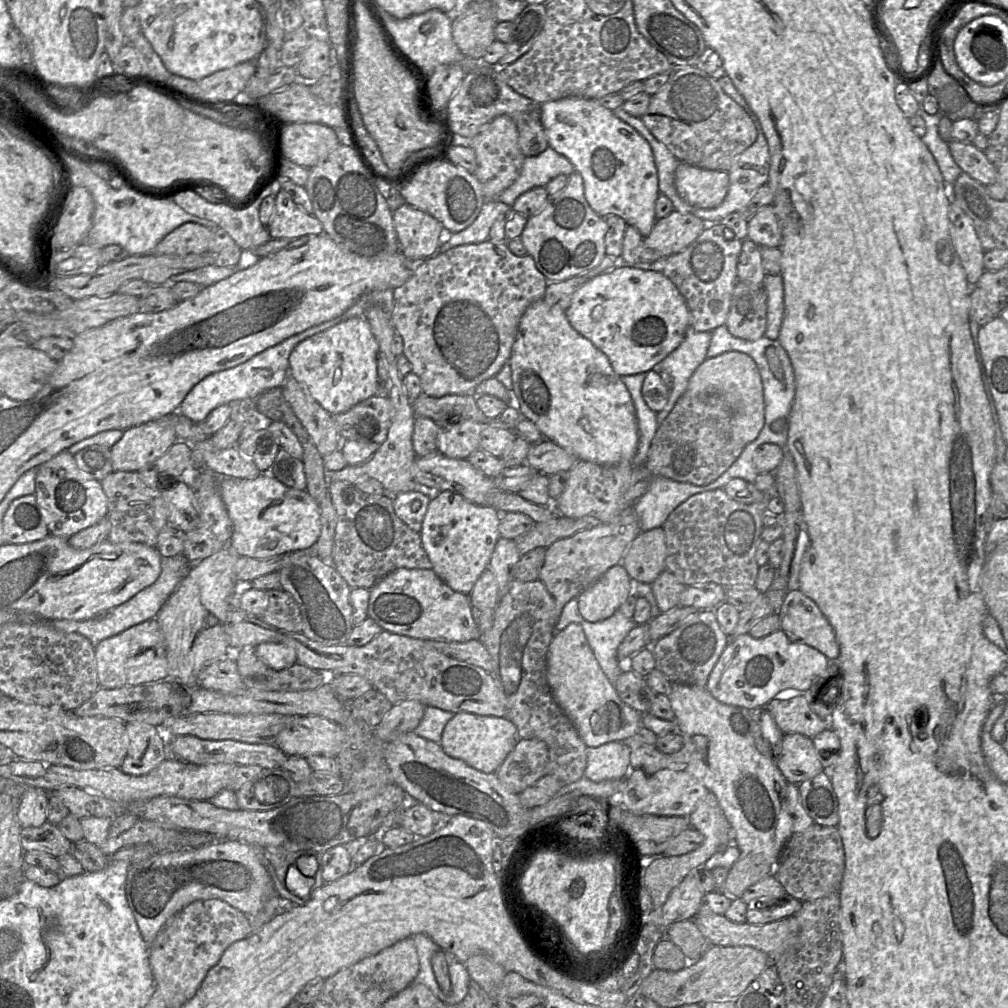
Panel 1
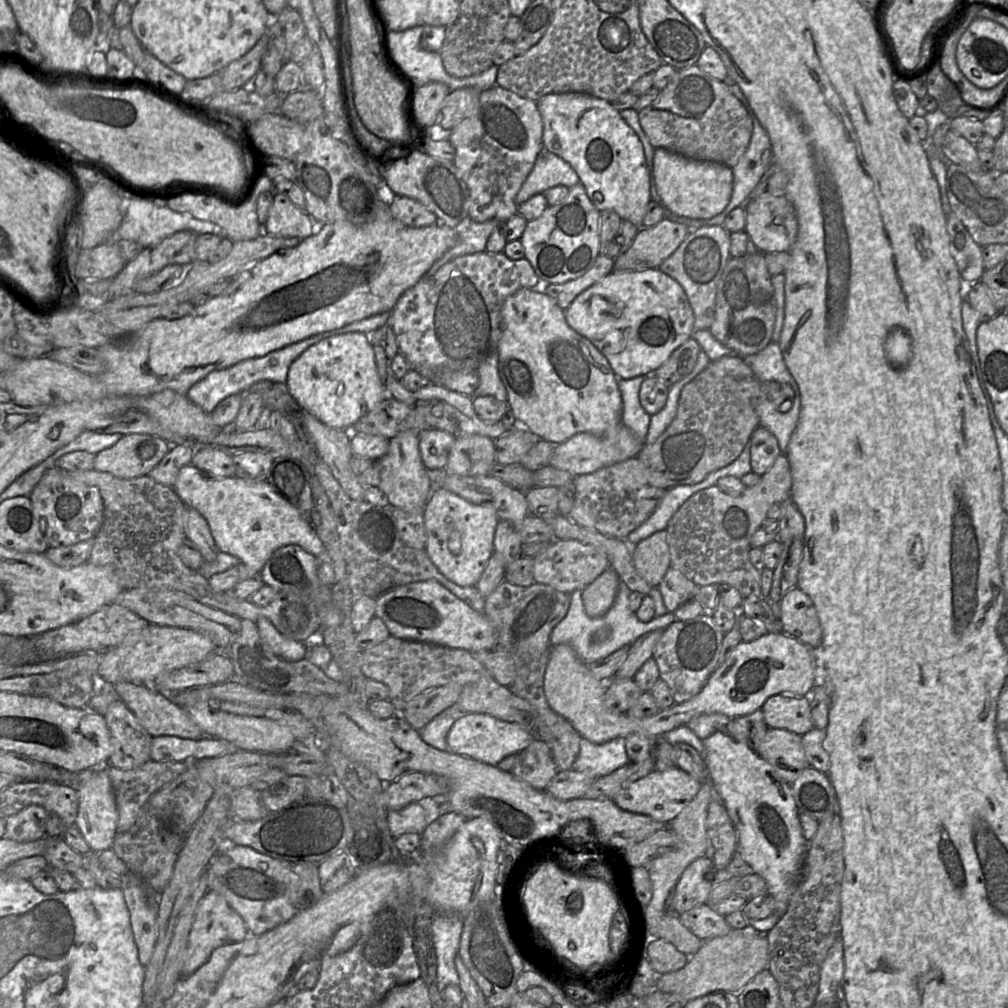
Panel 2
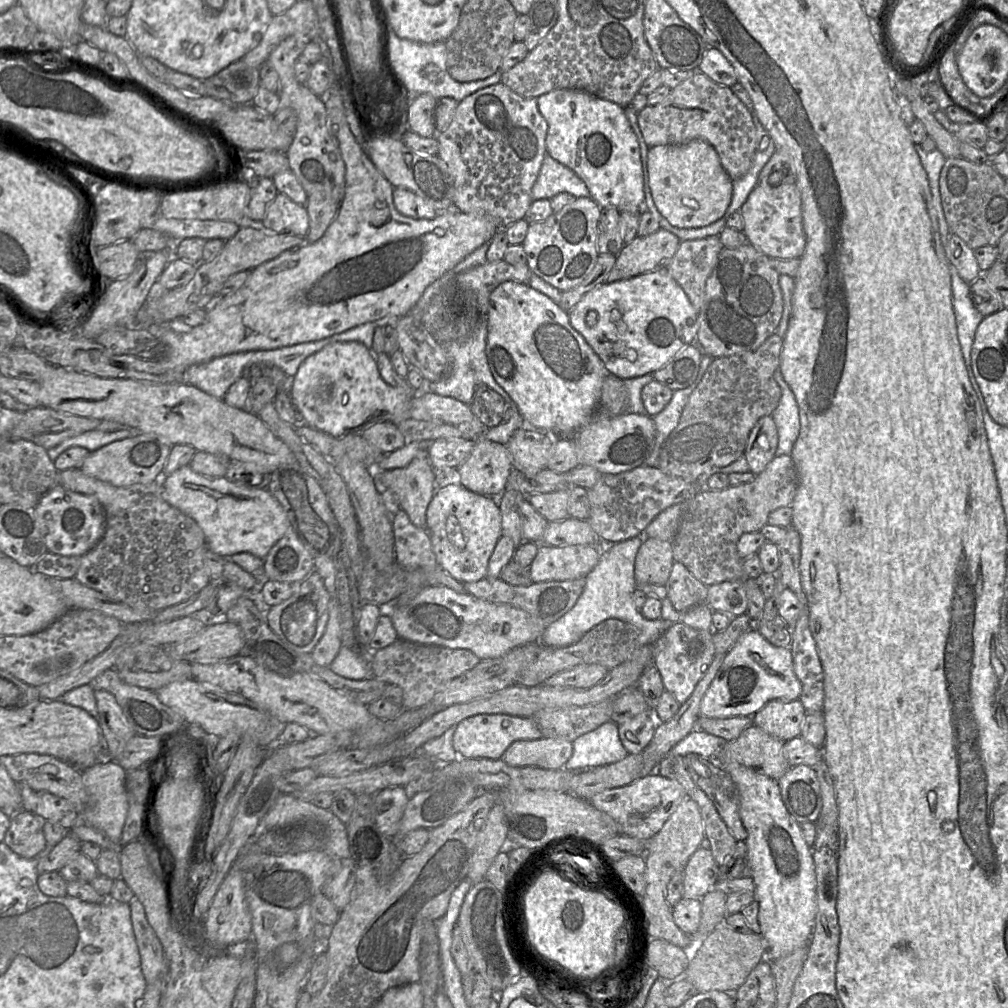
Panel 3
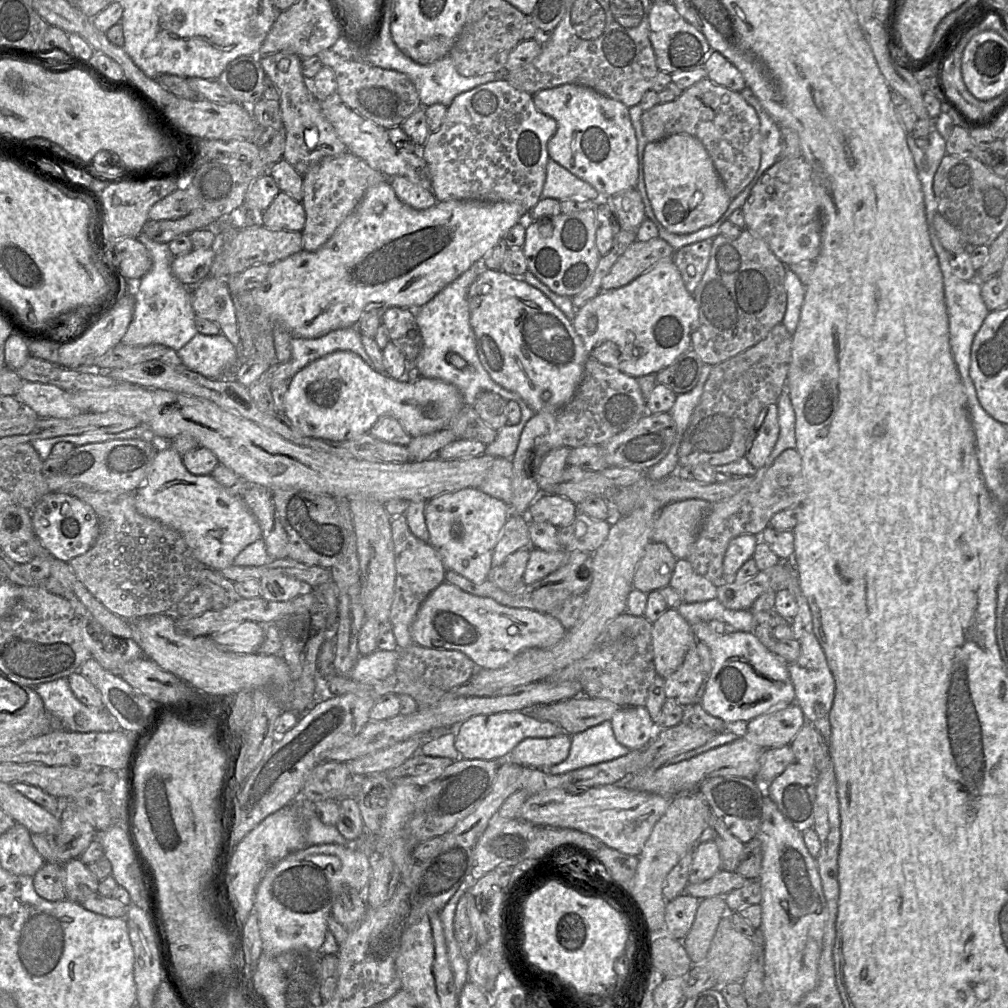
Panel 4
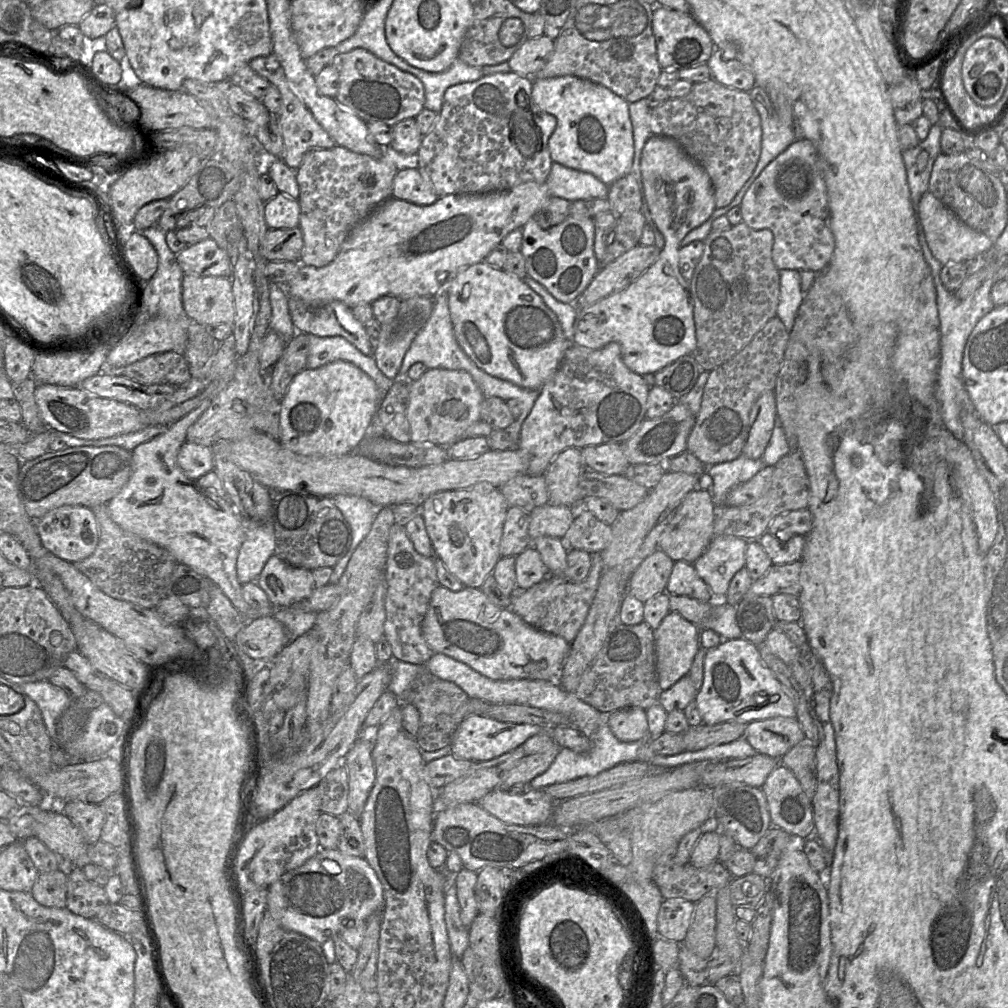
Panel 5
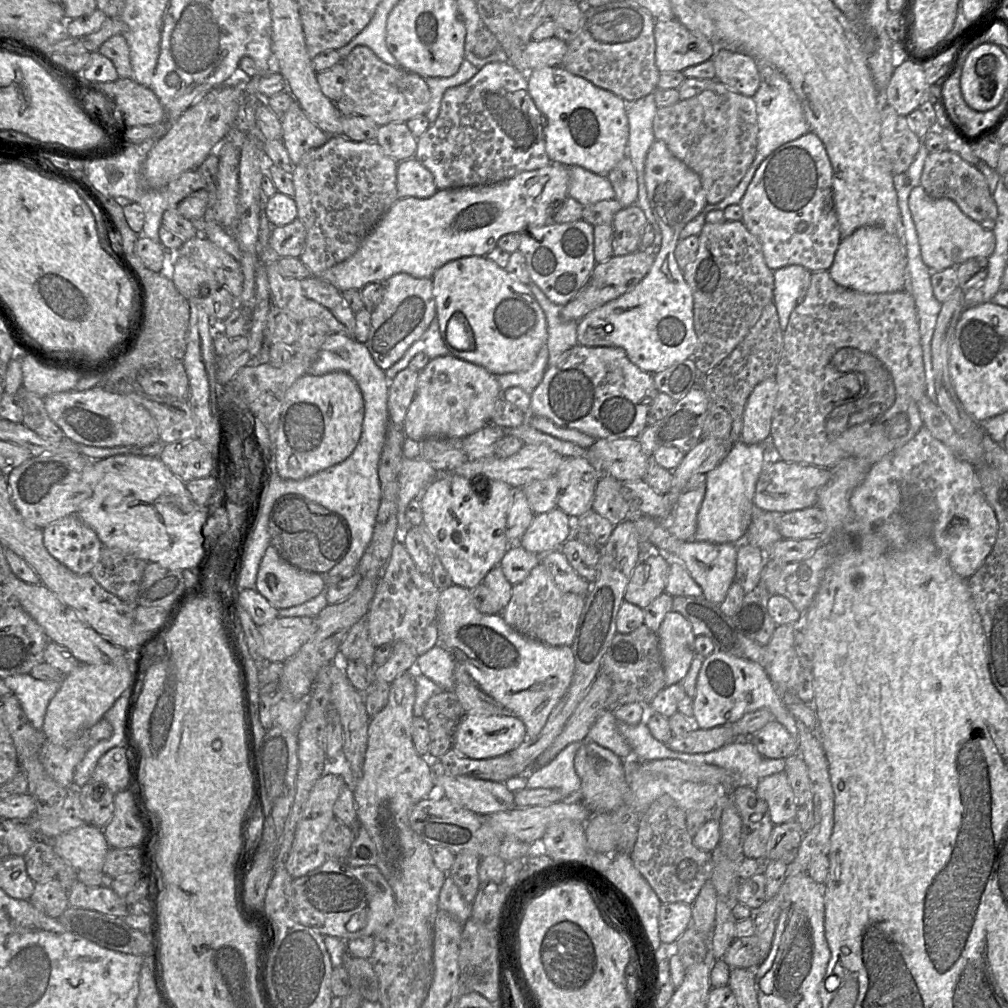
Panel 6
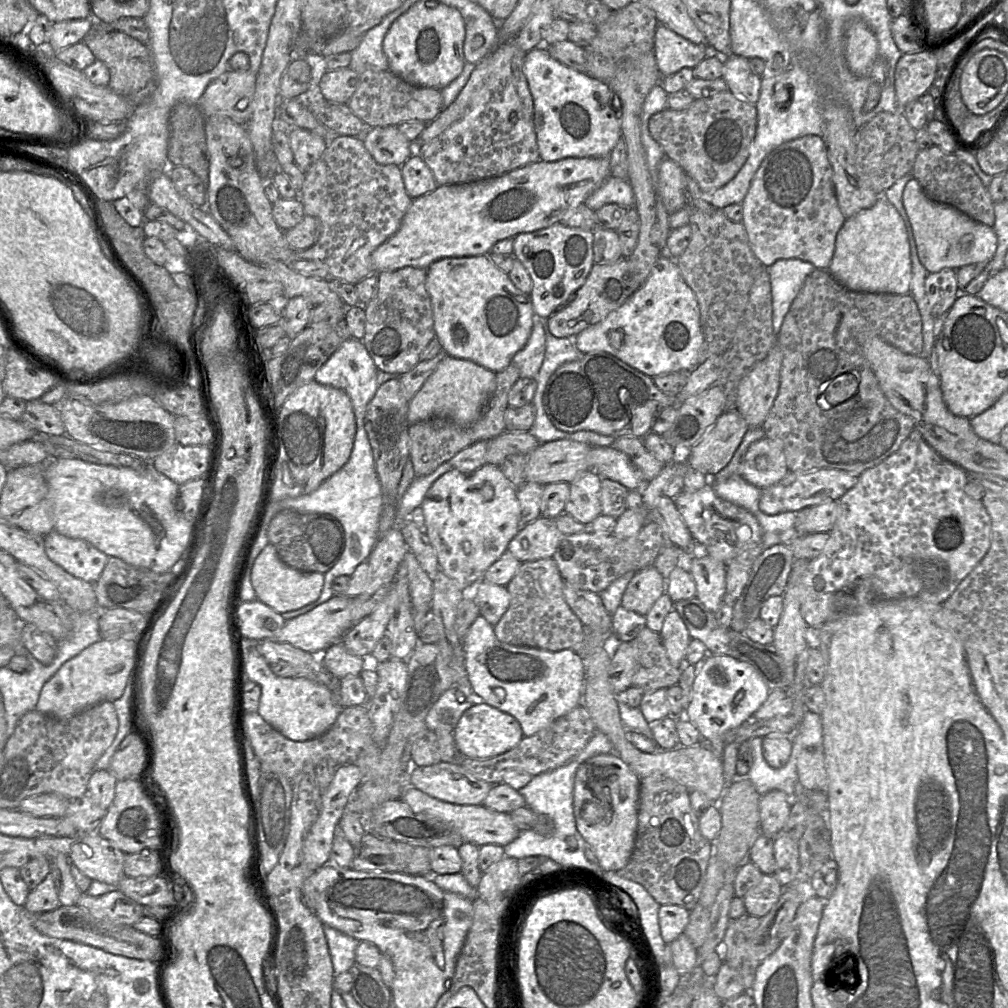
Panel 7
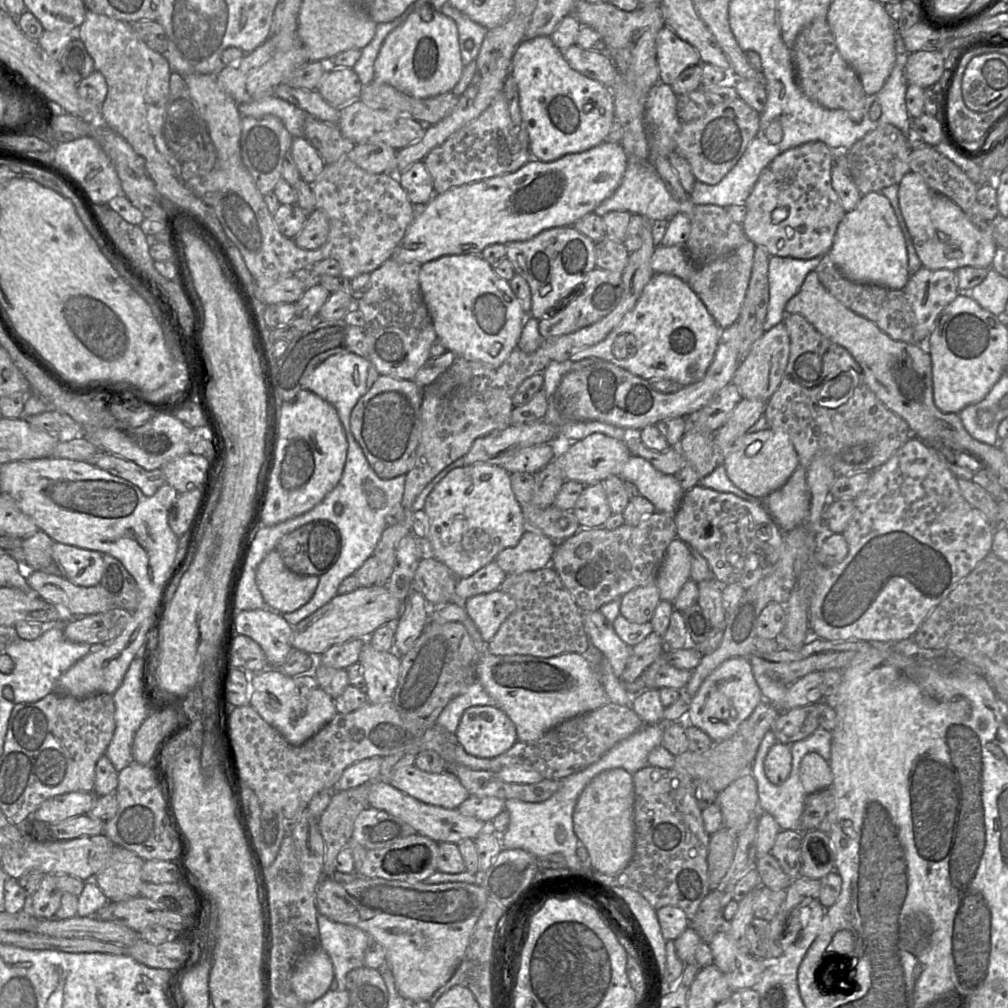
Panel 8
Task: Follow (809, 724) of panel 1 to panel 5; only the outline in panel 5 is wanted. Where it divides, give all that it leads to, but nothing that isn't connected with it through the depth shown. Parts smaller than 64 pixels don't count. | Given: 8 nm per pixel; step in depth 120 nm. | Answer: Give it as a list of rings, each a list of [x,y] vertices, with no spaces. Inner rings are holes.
[[[777,716],[748,723],[744,738],[758,754],[780,760],[805,735],[796,717]]]

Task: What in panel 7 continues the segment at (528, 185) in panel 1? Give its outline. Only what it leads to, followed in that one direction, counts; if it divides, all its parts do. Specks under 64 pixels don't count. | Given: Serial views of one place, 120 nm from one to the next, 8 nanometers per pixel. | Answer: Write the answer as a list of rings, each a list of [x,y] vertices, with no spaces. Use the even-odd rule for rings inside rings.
[[[609,176],[586,200],[585,205],[594,211],[606,204],[617,204],[626,208],[633,208],[636,197],[628,179]]]

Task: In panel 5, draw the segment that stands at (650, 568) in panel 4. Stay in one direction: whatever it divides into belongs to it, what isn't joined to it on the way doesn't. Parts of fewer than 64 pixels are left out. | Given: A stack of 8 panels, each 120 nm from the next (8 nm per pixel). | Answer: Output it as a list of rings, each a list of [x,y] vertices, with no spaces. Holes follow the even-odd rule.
[[[656,549],[646,557],[631,575],[627,594],[643,604],[656,595],[666,592],[674,561],[662,550]]]

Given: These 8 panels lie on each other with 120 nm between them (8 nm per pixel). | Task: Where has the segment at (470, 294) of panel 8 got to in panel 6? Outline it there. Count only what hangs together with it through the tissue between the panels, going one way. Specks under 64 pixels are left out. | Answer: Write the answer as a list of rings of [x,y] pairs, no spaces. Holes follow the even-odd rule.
[[[485,256],[452,260],[437,269],[431,280],[440,333],[449,355],[482,366],[494,375],[502,375],[528,370],[540,349],[547,345],[546,316],[529,286]]]

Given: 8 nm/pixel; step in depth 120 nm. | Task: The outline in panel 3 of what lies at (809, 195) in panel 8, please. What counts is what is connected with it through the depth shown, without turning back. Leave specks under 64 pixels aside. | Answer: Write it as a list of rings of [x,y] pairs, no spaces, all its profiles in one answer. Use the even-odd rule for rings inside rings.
[[[757,182],[740,212],[745,236],[760,252],[770,259],[799,259],[802,256],[806,236],[802,221],[801,196],[795,183],[773,187]]]

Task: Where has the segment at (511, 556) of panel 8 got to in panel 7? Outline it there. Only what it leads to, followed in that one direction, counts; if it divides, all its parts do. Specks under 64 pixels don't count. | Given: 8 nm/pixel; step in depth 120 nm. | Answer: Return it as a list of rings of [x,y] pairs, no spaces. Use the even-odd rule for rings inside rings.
[[[540,516],[520,529],[508,544],[507,551],[521,564],[551,558],[563,536],[555,519]]]

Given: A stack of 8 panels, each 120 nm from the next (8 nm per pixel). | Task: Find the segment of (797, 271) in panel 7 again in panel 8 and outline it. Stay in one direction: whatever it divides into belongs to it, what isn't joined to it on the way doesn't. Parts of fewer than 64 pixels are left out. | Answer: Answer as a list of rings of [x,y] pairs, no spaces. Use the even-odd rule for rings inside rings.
[[[823,255],[809,260],[770,256],[769,302],[764,331],[783,322],[786,303],[800,290],[806,276],[819,265]]]

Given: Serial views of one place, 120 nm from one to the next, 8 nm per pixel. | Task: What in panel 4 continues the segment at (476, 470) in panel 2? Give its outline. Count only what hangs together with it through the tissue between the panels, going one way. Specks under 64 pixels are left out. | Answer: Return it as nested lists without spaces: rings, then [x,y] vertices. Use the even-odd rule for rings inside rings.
[[[496,457],[479,489],[510,506],[513,498],[513,475],[512,458]]]

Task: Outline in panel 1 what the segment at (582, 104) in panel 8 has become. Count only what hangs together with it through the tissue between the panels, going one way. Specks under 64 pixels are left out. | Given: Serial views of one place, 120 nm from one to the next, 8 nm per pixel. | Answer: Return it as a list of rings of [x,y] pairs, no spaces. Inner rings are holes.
[[[565,97],[558,100],[545,102],[541,105],[541,121],[544,126],[549,146],[558,153],[565,156],[575,167],[575,172],[581,174],[584,182],[584,195],[591,208],[601,217],[617,215],[624,219],[628,225],[634,226],[643,237],[648,236],[657,221],[655,205],[660,191],[658,183],[658,172],[655,165],[653,151],[647,140],[633,127],[619,119],[612,110],[609,110],[598,103],[597,99],[583,97]]]

